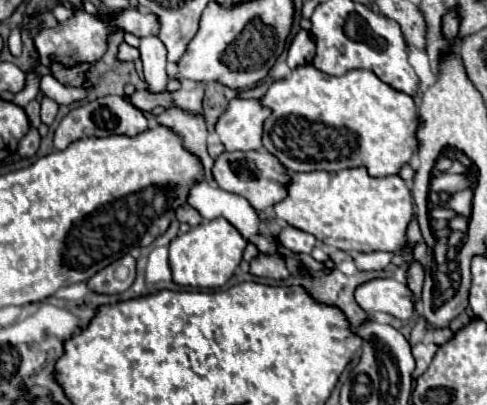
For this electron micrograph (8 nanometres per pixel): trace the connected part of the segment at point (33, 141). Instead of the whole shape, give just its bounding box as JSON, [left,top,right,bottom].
[17,128,41,158]

